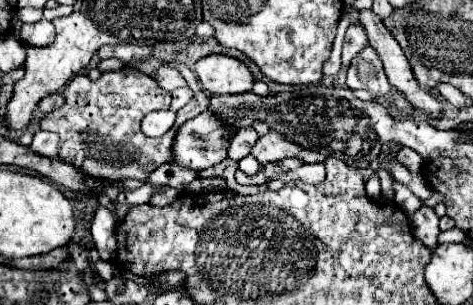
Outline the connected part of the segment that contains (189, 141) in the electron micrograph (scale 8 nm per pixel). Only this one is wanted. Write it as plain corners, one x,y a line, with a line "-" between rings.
201,112
197,118
187,120
175,138
173,158
177,164
193,170
205,170
227,158
231,136
239,126
221,122
211,112

